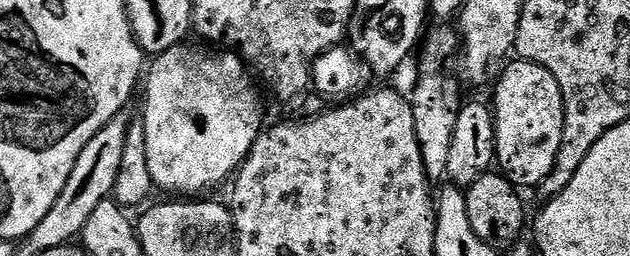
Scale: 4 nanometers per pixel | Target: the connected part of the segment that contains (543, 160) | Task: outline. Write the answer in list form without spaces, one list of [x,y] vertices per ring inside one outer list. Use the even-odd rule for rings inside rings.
[[[515,61],[503,67],[505,70],[496,82],[496,162],[517,188],[539,188],[550,176],[558,160],[558,148],[562,148],[562,88],[558,88],[558,80],[546,68],[533,62]]]

